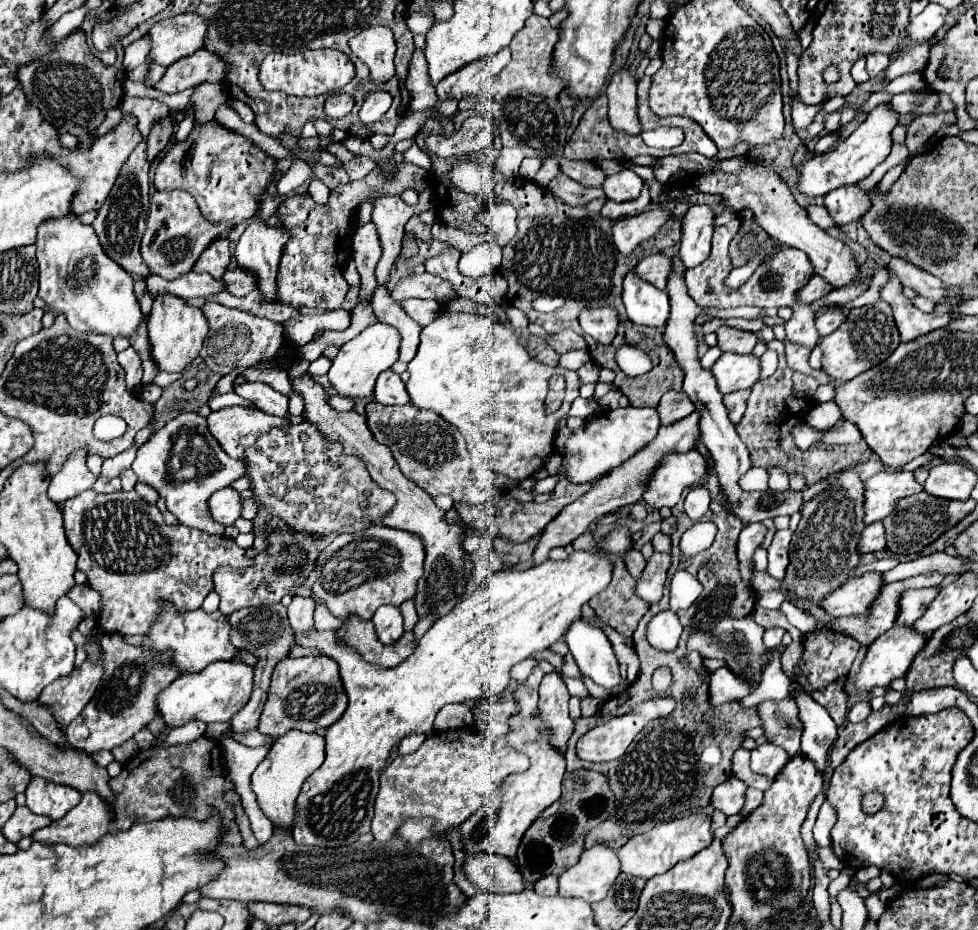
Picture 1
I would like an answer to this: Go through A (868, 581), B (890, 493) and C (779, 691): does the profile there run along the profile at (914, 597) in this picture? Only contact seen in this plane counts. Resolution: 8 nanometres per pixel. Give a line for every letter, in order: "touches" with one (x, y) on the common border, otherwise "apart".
A: apart
B: apart
C: apart

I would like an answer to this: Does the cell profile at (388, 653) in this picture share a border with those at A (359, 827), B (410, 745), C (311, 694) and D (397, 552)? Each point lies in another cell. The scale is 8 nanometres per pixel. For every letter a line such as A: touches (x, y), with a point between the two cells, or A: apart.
A: touches (368, 661)
B: apart
C: apart
D: touches (356, 615)

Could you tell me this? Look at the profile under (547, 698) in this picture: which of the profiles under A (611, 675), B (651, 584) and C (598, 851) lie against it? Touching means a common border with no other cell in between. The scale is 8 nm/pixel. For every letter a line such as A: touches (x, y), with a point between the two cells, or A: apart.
A: apart
B: apart
C: apart

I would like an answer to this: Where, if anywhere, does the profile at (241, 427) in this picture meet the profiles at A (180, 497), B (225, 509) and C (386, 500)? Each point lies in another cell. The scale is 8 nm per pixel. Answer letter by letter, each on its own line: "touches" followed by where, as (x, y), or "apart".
A: touches (219, 443)
B: apart
C: touches (263, 435)

